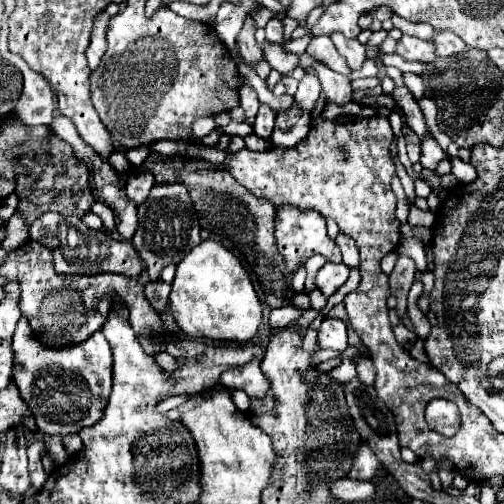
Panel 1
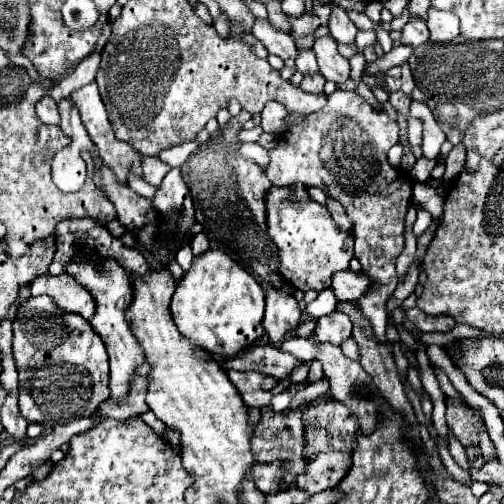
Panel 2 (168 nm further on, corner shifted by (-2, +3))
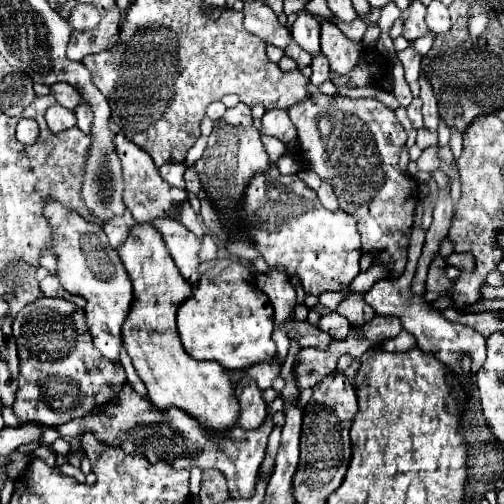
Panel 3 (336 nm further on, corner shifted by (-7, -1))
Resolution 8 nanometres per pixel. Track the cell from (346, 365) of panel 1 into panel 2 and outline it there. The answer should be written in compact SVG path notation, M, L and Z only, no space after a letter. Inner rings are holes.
M323 376L320 380L311 383L304 390L298 391L286 409L286 412L299 407L302 404L315 400L319 395L329 390L329 380ZM328 386L328 387L327 387Z

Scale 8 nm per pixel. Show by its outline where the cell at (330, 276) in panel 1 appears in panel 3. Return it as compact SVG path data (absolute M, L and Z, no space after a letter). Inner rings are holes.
M416 227L412 229L412 235L410 235L410 249L408 249L408 265L406 265L406 271L402 273L400 279L396 281L388 281L388 279L380 279L372 285L372 289L368 289L364 293L364 301L378 313L378 315L396 315L400 317L402 321L402 327L406 331L410 331L416 341L418 341L418 349L426 351L426 353L436 353L436 359L440 359L448 369L454 371L454 375L458 377L460 385L464 389L468 389L468 379L464 377L462 373L462 357L468 355L472 359L472 369L470 369L470 377L474 377L480 367L484 365L486 361L486 339L476 333L474 329L466 327L466 325L460 325L460 323L450 323L446 321L440 311L432 309L430 303L426 303L422 297L414 297L410 293L410 281L414 277L414 271L416 271L416 265L418 265L418 259L420 259L420 253L422 253L422 245L424 245L424 229L422 227Z

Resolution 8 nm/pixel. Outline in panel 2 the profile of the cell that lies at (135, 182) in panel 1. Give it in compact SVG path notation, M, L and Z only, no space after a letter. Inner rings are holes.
M143 157L141 161L143 167L143 179L151 185L159 185L163 181L163 177L169 173L169 165L163 163L159 157Z

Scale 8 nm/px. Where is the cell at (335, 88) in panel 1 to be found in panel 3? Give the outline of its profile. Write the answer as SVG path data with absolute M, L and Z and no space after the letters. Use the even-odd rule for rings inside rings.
M322 23L320 41L322 41L322 53L330 61L332 73L346 75L360 61L362 47L344 37L344 33L334 23Z

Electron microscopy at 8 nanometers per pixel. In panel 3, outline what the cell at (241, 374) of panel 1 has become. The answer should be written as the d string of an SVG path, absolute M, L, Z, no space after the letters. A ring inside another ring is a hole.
M242 377L236 385L236 397L240 401L238 425L244 429L260 427L266 419L266 403L256 381L250 377Z

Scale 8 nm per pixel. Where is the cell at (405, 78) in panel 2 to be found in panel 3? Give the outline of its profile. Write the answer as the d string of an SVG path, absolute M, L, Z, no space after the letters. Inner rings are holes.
M410 43L410 47L408 47L406 51L400 51L400 53L396 53L396 55L398 55L398 59L400 59L402 65L404 65L406 81L408 81L408 83L418 81L418 77L420 77L420 59L422 59L422 57L414 51L412 43Z

